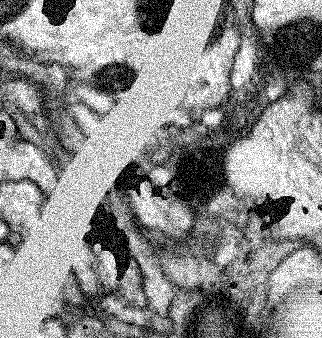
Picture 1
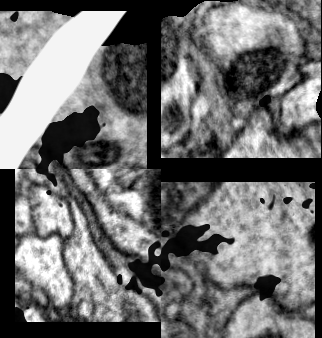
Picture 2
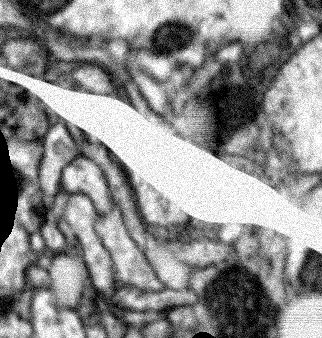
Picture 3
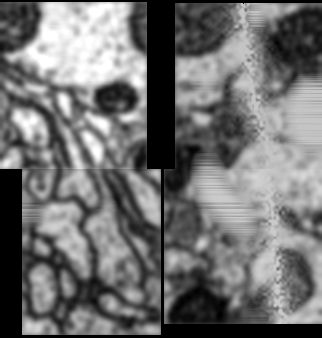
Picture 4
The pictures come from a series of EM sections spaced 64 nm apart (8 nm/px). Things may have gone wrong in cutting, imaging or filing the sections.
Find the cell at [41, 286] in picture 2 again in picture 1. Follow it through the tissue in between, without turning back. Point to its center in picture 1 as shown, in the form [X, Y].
[19, 204]

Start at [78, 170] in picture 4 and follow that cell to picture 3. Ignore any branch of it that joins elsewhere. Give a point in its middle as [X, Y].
[85, 176]

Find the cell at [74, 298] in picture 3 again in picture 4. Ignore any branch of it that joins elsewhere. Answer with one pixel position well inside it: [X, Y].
[43, 286]

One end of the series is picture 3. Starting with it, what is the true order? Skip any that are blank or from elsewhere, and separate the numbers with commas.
3, 1, 4, 2

